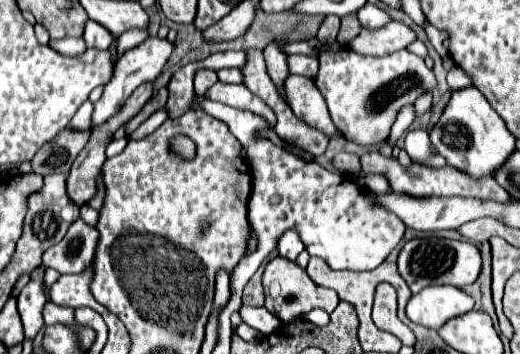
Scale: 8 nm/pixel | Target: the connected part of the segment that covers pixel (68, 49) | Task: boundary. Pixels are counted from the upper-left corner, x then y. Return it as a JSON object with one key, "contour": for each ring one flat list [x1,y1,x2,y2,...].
{"contour":[[67,38,67,40,59,40,59,42,51,40,49,46,55,48,55,52,59,52,61,56,71,56,71,58,79,56,79,54,83,54,83,50,87,50,83,38]]}

